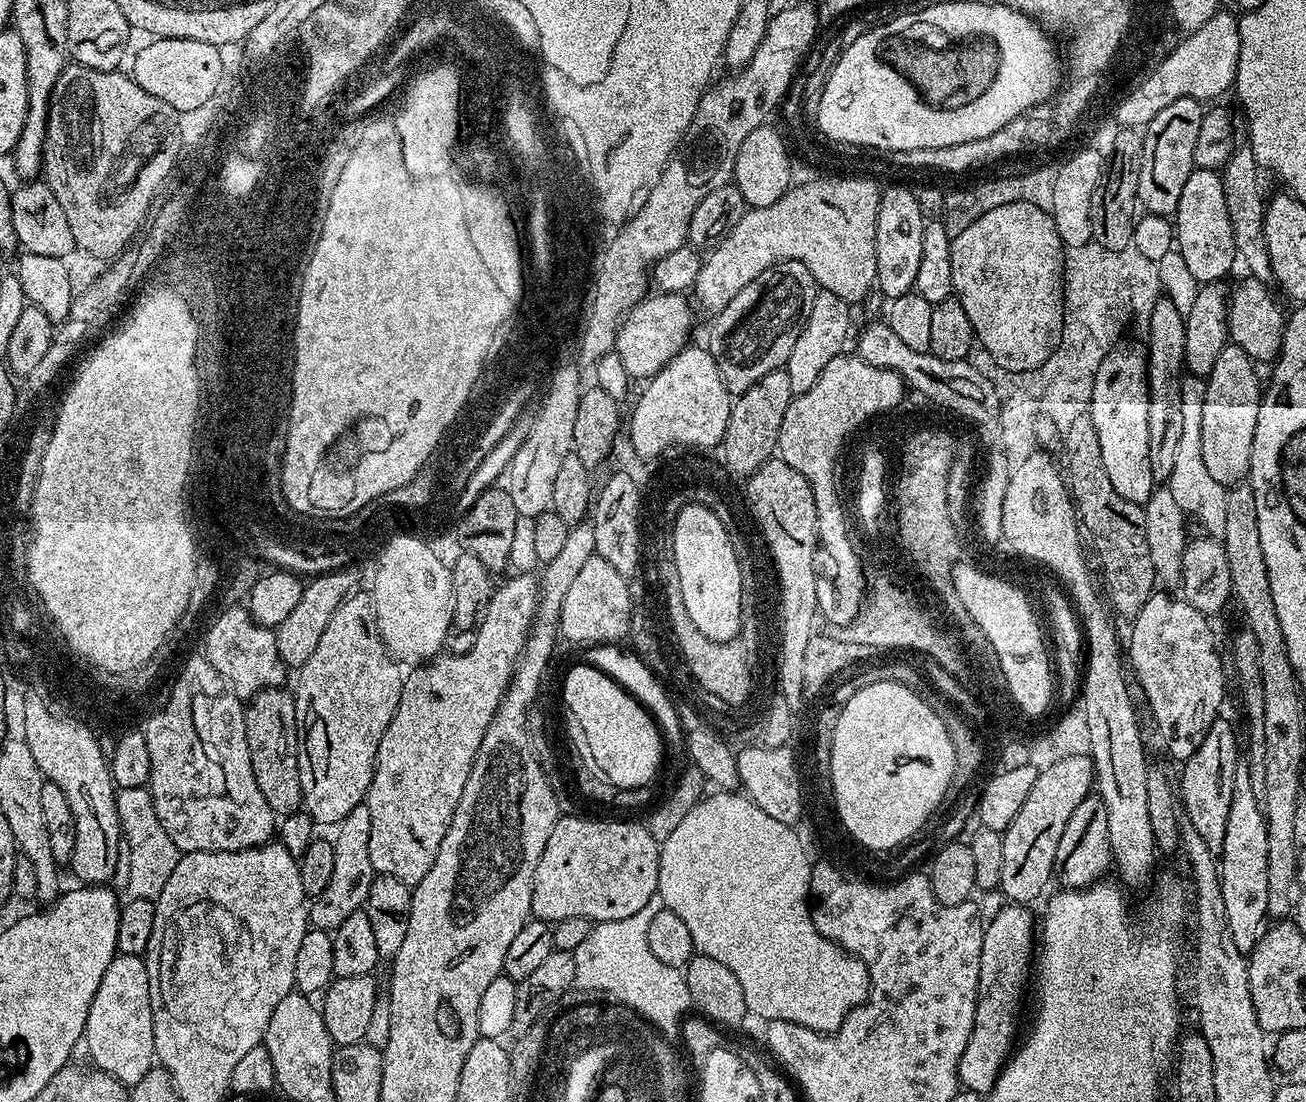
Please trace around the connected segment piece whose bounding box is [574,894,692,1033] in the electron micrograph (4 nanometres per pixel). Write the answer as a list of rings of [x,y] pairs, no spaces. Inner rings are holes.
[[[657,894],[650,898],[650,902],[646,902],[646,906],[642,906],[642,910],[630,914],[630,918],[593,923],[590,938],[586,938],[586,942],[582,942],[582,946],[578,946],[574,953],[575,987],[582,991],[594,991],[609,1001],[621,999],[635,1004],[644,1009],[648,1016],[655,1017],[663,1028],[675,1033],[685,1019],[692,999],[683,971],[666,966],[666,962],[662,962],[654,950],[650,950],[650,922],[654,922],[654,914],[663,908],[664,900]]]

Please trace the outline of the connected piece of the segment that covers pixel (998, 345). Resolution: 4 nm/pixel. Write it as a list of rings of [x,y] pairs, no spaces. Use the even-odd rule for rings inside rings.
[[[1031,199],[1010,202],[1009,205],[995,207],[994,210],[985,212],[976,221],[971,222],[962,234],[952,238],[952,286],[955,299],[962,302],[962,310],[966,310],[966,318],[970,318],[970,326],[974,330],[976,340],[990,352],[998,366],[1012,373],[1032,372],[1041,368],[1052,357],[1056,343],[1060,341],[1060,331],[1064,325],[1064,243],[1058,238],[1058,230],[1054,226],[1054,218],[1047,207],[1039,208],[1031,204]]]

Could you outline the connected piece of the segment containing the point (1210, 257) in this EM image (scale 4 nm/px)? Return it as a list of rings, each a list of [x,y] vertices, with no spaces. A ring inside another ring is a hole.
[[[1193,167],[1190,178],[1186,178],[1186,186],[1182,190],[1182,198],[1178,198],[1178,206],[1174,213],[1176,229],[1175,247],[1186,258],[1186,266],[1190,274],[1200,284],[1211,284],[1225,279],[1224,275],[1238,260],[1234,230],[1230,230],[1230,214],[1226,214],[1226,194],[1222,194],[1220,172],[1211,168]]]

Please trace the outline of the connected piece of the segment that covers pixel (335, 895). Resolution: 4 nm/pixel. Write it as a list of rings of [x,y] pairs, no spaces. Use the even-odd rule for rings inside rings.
[[[367,803],[354,806],[346,818],[335,825],[332,849],[334,850],[334,874],[330,878],[326,890],[311,901],[308,918],[313,928],[334,930],[350,918],[350,914],[363,909],[366,898],[370,894],[372,880],[378,873],[370,862],[370,810]]]

